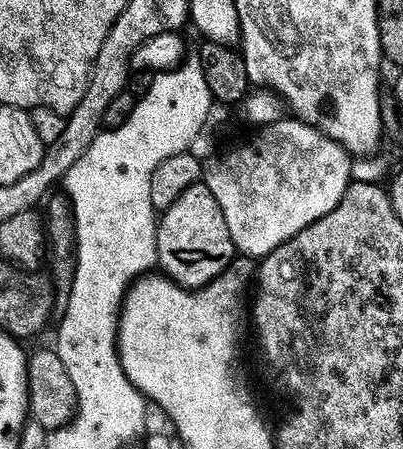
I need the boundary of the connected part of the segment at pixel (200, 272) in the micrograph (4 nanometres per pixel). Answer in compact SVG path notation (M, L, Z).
M204 181L191 184L191 188L187 188L182 192L179 196L179 200L175 200L175 204L171 204L167 209L160 211L157 220L157 266L160 267L168 277L172 278L177 285L186 288L208 286L210 282L215 281L219 275L225 273L226 270L234 265L233 258L235 259L235 251L233 241L231 240L231 232L227 232L227 220L223 220L223 211L219 208L219 203L215 200L215 196L211 196L211 188L207 188Z

